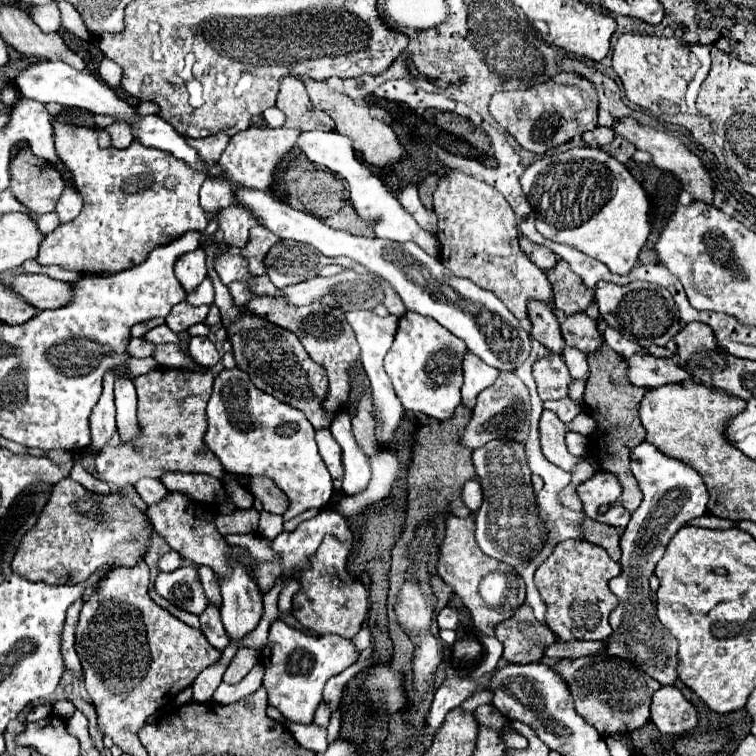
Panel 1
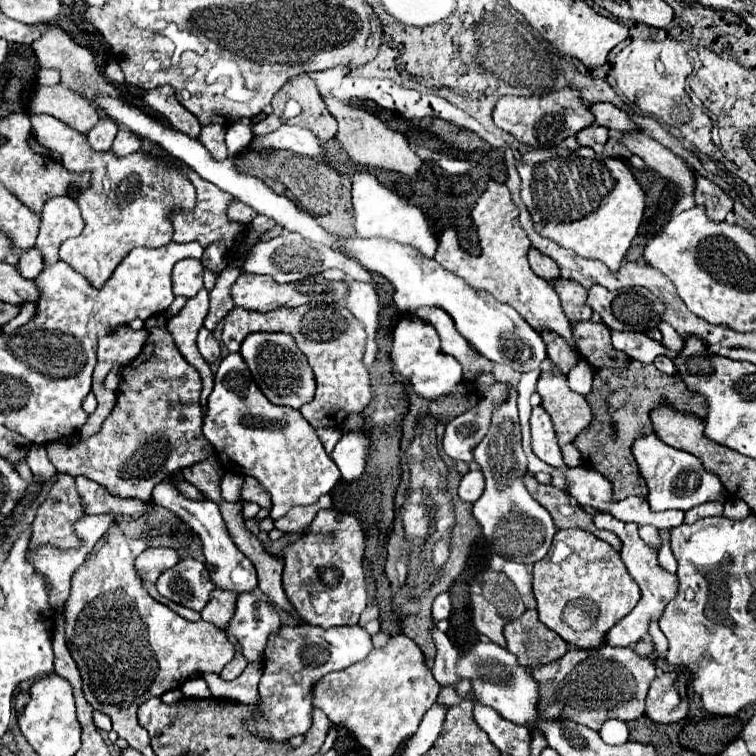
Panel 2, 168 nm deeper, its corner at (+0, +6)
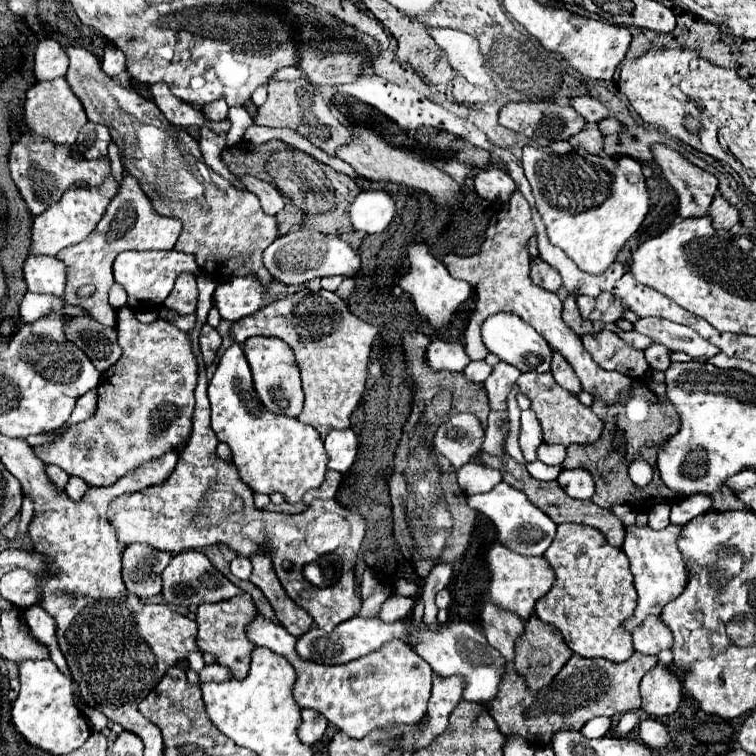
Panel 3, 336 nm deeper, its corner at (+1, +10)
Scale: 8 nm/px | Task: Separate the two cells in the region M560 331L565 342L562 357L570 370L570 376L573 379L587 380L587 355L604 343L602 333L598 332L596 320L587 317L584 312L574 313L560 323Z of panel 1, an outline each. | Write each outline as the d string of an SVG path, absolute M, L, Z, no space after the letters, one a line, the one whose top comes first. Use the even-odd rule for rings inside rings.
M584 312L567 316L560 323L560 331L565 346L580 349L586 356L604 343L602 333L598 332L596 320L587 317Z
M564 346L562 349L562 357L568 370L570 370L570 376L573 379L587 380L589 377L589 368L587 362L586 354L583 354L583 351L580 349L575 349L575 347Z

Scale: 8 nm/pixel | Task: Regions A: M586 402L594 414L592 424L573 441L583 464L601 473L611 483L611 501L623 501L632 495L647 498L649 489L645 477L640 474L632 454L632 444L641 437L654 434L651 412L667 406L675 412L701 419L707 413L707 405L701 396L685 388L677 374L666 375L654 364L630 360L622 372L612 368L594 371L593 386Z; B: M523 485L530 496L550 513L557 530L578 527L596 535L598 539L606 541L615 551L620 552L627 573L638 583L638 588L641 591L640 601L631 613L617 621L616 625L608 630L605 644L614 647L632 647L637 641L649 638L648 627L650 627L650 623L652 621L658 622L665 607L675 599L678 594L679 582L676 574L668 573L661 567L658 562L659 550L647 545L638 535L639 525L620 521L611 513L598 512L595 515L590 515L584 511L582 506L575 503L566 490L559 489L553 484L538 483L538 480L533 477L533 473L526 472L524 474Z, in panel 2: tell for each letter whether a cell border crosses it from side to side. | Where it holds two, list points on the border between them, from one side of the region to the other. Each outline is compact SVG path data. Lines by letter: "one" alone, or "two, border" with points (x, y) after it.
A: one
B: two, border (593, 515), (593, 522), (597, 526), (611, 530), (616, 535), (621, 543), (620, 551)

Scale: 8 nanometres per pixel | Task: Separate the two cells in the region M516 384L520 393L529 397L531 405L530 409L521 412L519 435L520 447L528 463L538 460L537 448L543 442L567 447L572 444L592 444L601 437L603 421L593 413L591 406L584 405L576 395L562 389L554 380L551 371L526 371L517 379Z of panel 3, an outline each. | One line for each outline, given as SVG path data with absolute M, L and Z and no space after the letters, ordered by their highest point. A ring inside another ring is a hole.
M526 371L517 379L520 393L529 397L531 409L541 422L542 441L547 444L561 444L565 447L572 444L592 444L601 437L604 423L593 413L591 406L584 405L573 393L566 392L557 384L551 371L537 373Z
M533 409L522 410L519 443L528 463L538 460L537 448L542 445L542 427Z

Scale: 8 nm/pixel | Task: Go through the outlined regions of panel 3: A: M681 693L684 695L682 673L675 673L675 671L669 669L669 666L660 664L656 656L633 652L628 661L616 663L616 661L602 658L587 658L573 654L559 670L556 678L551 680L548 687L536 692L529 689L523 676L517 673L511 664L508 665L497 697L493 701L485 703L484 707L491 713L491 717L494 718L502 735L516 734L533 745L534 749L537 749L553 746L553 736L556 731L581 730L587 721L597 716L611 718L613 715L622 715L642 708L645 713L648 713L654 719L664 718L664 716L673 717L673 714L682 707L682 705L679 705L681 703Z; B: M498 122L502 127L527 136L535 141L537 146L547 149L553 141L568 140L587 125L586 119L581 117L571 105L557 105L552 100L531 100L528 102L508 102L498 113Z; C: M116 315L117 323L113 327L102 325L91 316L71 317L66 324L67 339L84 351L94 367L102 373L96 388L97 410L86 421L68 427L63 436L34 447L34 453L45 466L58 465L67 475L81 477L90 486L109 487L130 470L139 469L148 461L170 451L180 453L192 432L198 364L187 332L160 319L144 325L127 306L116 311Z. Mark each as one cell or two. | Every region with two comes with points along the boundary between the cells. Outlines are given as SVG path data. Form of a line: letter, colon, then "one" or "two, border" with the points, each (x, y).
A: two, border (658, 664), (640, 679), (639, 693), (642, 707)
B: one
C: two, border (116, 326), (117, 343), (121, 354), (103, 373)

